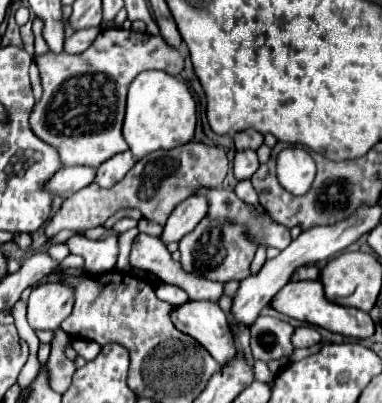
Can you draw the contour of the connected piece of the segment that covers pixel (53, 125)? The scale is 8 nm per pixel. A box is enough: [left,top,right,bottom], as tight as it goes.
[30,28,184,168]

